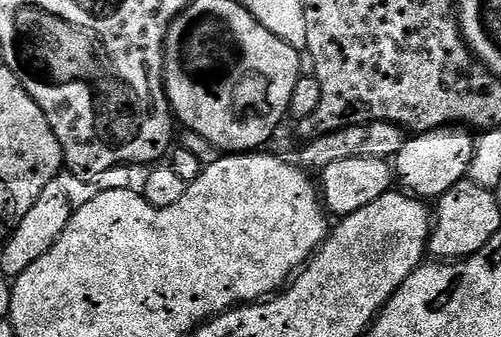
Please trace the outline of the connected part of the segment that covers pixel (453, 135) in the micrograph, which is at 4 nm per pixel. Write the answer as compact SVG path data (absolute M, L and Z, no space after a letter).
M443 126L425 134L412 134L394 159L394 174L399 185L421 200L439 200L447 190L454 188L454 184L469 177L468 169L476 154L476 142L471 136L460 126Z

